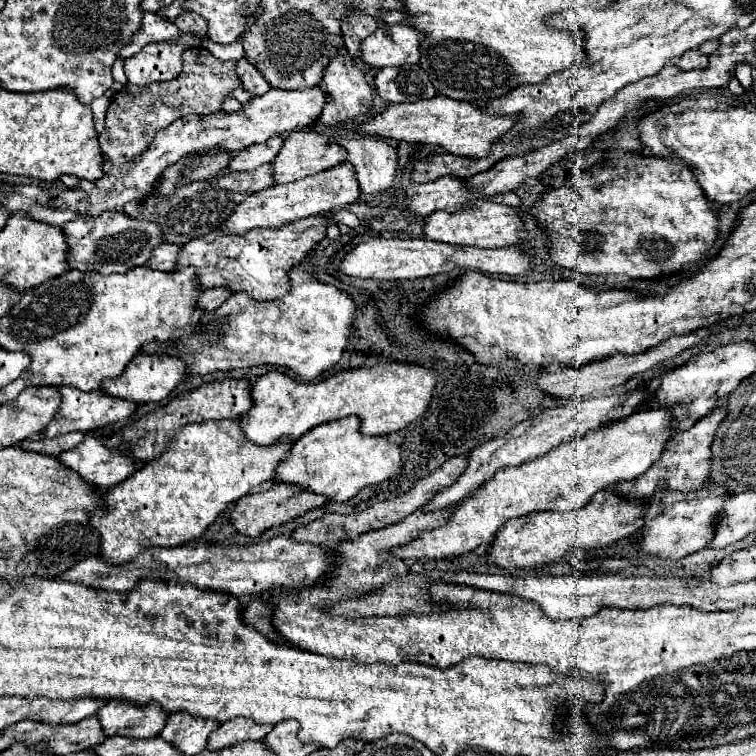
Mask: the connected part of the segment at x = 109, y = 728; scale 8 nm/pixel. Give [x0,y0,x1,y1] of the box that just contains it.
[96,701,168,739]

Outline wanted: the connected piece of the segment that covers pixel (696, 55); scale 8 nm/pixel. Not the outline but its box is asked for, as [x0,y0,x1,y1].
[676,49,708,71]

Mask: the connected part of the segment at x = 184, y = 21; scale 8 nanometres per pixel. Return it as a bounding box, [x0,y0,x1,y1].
[174,11,208,37]

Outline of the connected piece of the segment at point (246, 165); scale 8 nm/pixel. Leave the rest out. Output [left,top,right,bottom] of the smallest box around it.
[228,137,284,171]

